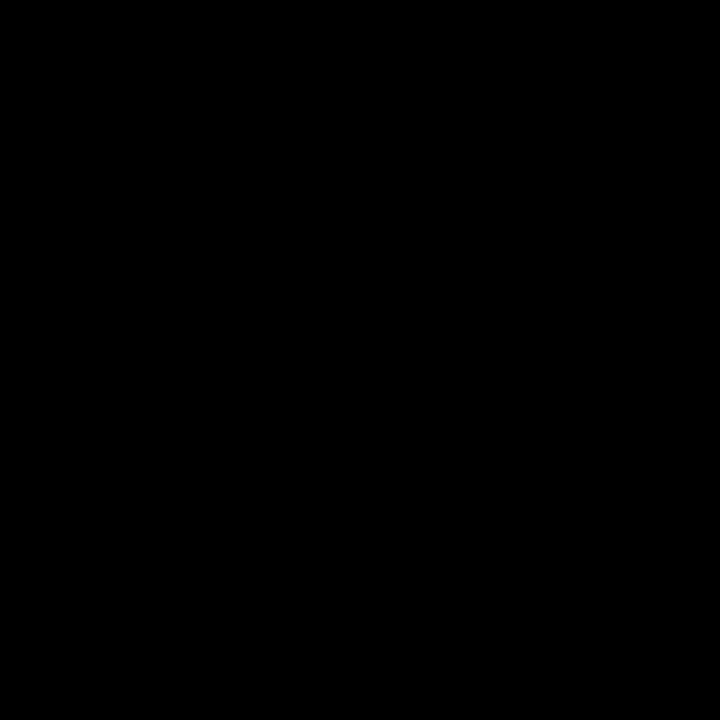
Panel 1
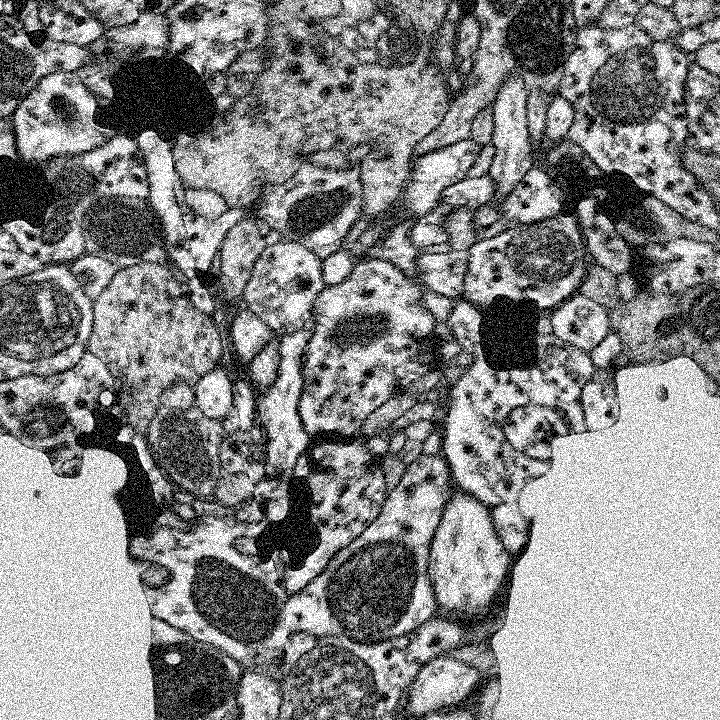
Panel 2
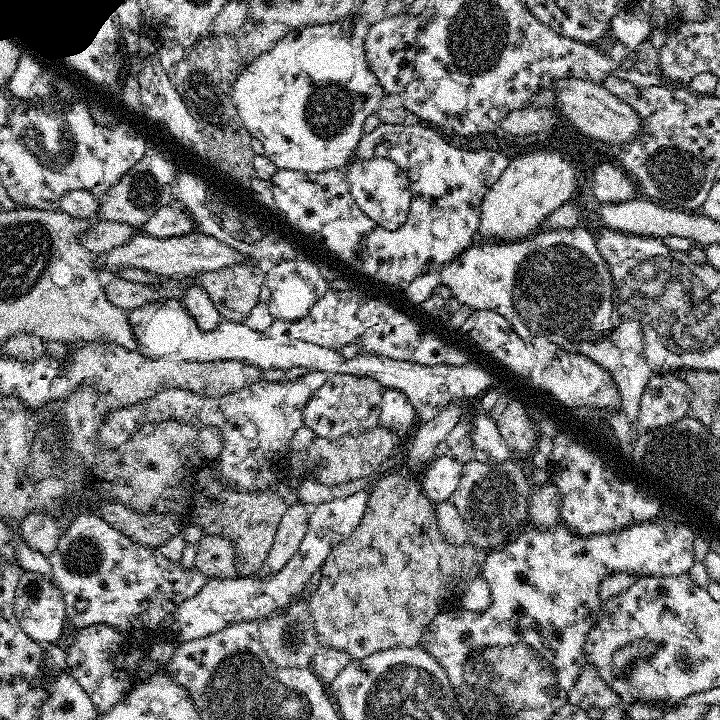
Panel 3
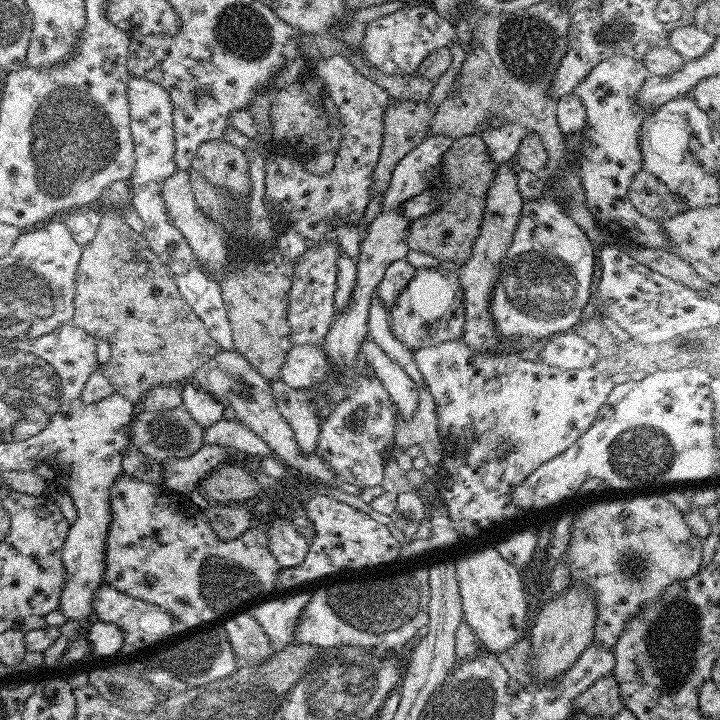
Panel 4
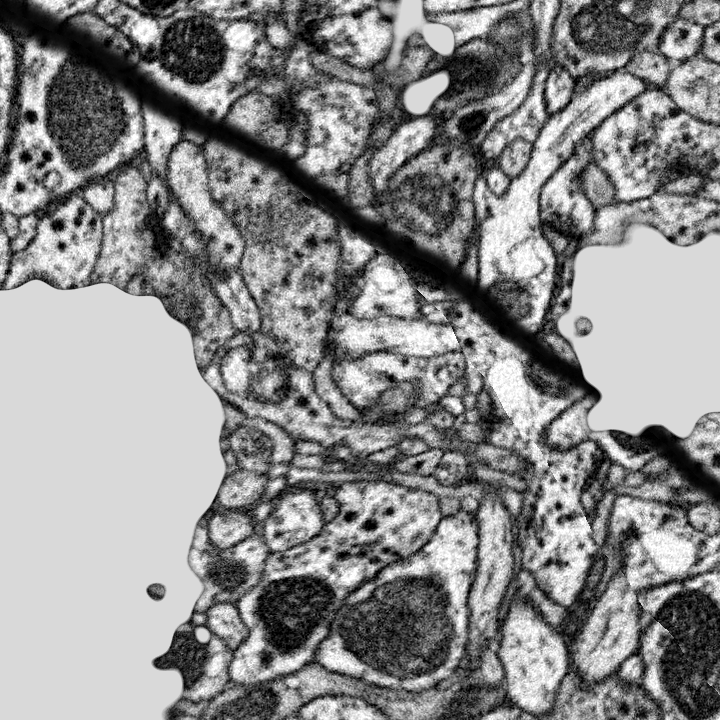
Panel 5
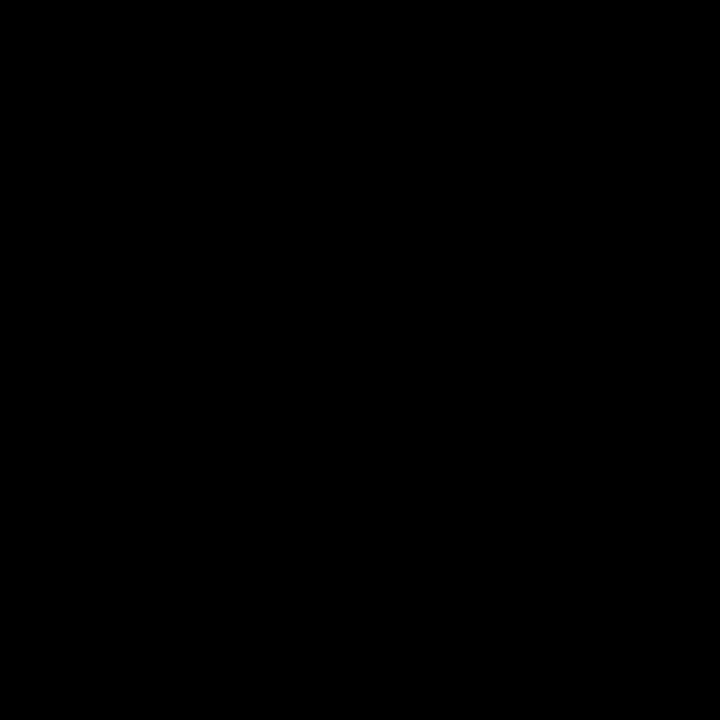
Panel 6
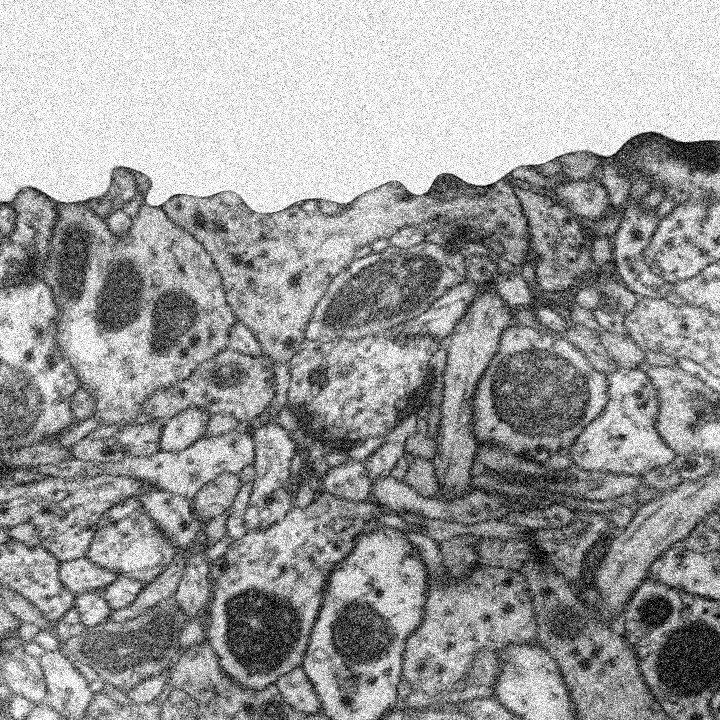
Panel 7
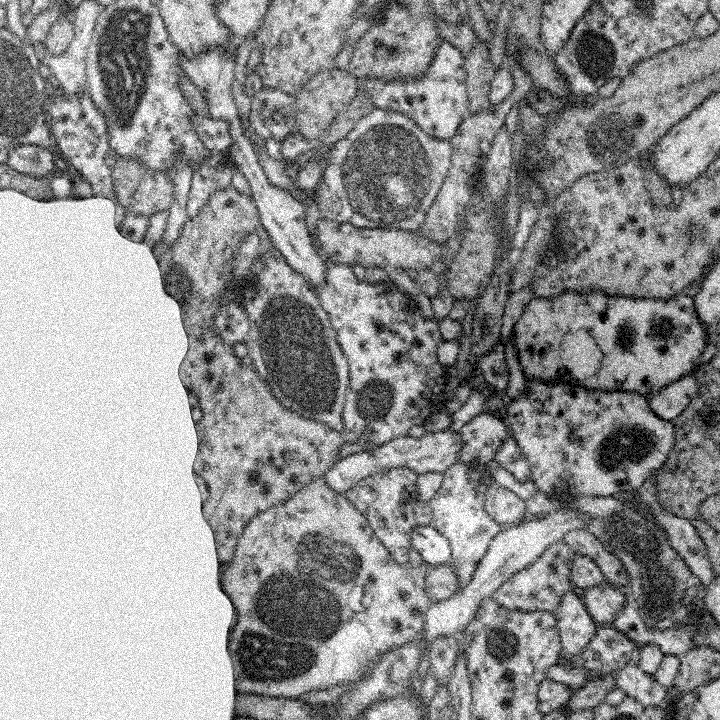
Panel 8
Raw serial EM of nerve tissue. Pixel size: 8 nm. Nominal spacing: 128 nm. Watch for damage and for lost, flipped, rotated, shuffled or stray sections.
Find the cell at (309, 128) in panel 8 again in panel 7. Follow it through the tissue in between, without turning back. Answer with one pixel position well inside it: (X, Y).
(628, 354)

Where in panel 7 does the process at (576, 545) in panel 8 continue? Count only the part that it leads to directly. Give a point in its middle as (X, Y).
(152, 595)

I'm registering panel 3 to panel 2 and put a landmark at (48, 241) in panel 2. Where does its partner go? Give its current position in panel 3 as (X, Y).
(318, 716)

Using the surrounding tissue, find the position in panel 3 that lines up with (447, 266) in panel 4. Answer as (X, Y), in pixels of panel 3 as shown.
(261, 288)

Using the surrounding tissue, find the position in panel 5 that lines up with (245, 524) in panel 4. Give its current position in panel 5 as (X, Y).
(255, 518)

